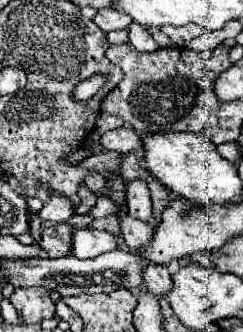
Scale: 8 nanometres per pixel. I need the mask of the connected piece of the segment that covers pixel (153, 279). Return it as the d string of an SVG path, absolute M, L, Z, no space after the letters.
M147 264L145 266L143 282L147 284L147 290L153 292L159 298L165 298L169 294L169 288L173 286L169 270L165 266L157 266L157 264Z

